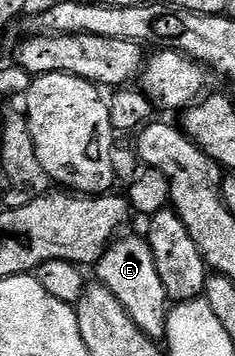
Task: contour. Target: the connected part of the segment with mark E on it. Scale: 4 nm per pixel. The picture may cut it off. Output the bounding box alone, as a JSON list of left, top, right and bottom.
[94,237,169,339]

